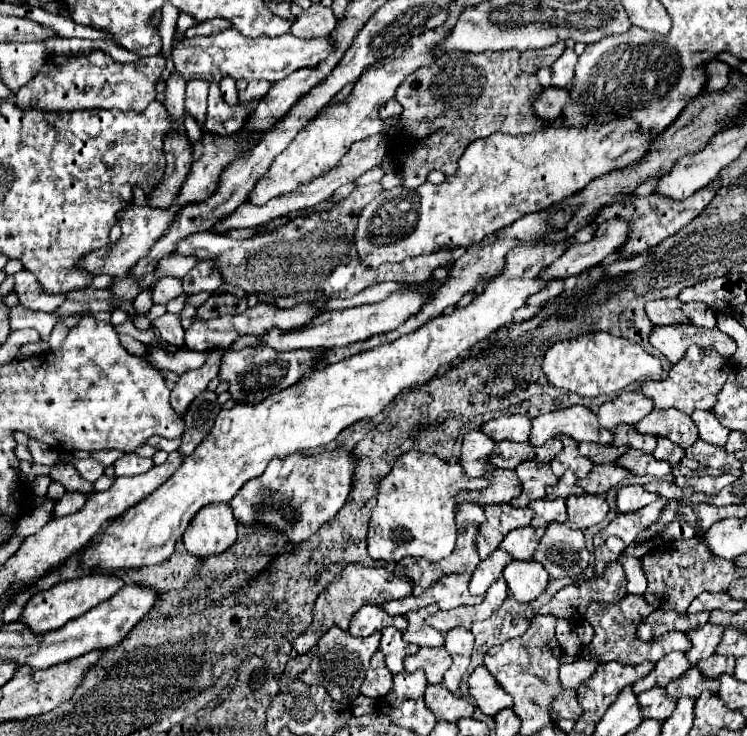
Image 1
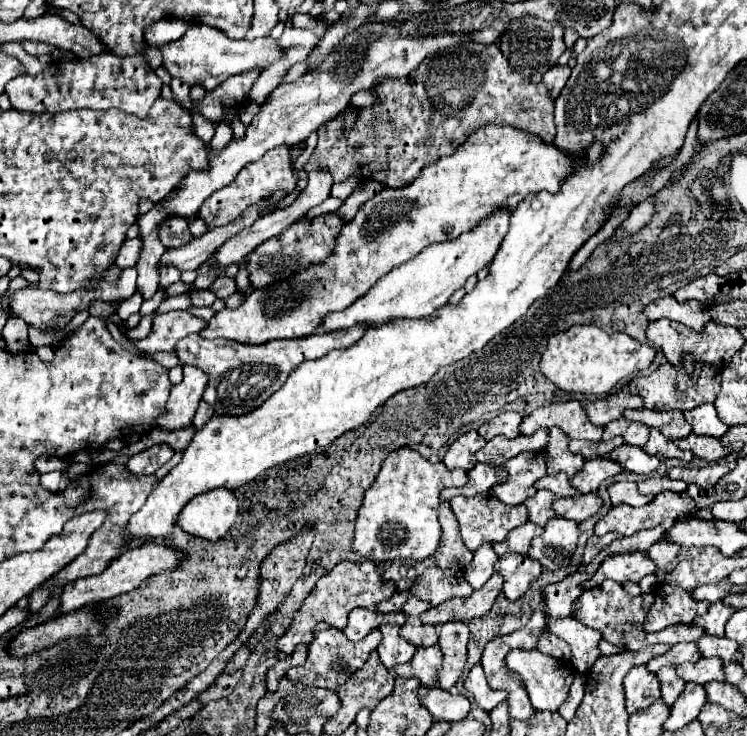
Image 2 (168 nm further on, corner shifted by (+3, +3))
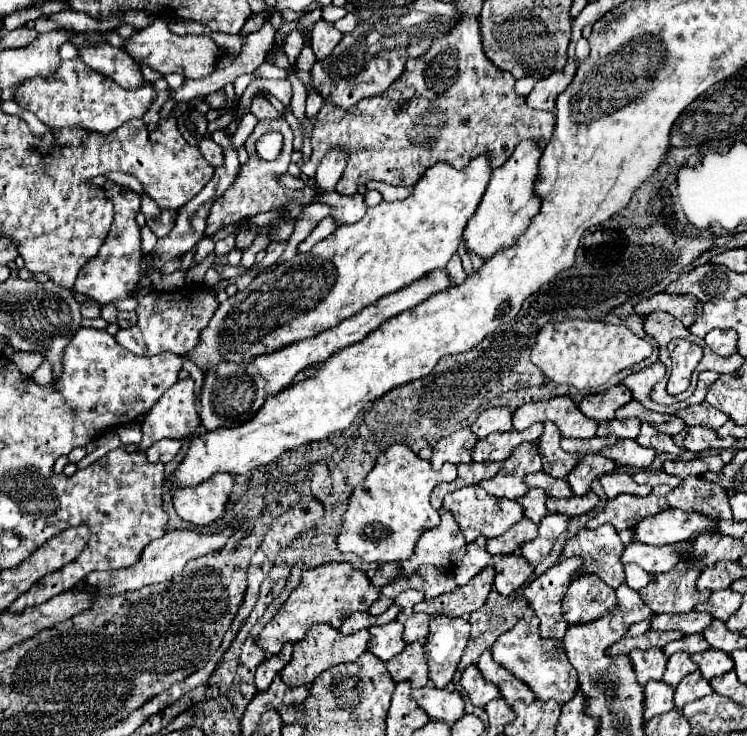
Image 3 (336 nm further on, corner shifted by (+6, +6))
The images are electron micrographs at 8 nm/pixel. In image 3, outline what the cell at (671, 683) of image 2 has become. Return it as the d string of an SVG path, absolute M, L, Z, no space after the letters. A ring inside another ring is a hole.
M674 653L674 657L668 659L668 665L666 665L666 671L664 671L664 681L672 687L676 687L688 673L696 671L698 665L690 659L688 653Z

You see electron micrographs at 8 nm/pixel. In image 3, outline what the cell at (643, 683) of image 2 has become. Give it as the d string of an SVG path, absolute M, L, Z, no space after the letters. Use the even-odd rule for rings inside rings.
M634 649L630 651L630 659L634 663L636 679L640 685L646 685L650 679L662 679L668 657L662 653L662 649Z

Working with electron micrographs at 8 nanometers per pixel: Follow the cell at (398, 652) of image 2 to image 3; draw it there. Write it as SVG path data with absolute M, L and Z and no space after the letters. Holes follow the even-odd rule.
M392 621L382 627L370 627L368 631L370 631L368 651L378 659L382 659L384 663L402 653L402 649L406 647L406 643L402 641L404 627L400 621Z

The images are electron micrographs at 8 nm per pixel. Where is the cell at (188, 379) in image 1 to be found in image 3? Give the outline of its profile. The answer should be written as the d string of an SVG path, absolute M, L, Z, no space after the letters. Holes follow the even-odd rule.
M180 379L150 409L142 423L142 441L138 451L146 451L160 439L184 439L200 425L198 405L194 401L194 381Z

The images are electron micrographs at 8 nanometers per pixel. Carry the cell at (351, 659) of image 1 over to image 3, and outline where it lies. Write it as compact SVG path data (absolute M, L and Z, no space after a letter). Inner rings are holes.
M318 623L318 625L312 625L308 631L306 631L306 637L298 643L294 643L294 653L292 653L292 659L290 663L282 669L280 677L286 685L290 687L300 687L300 685L310 685L324 669L332 667L332 665L338 665L338 663L350 663L350 661L356 661L364 651L366 651L366 645L368 645L368 631L362 629L358 633L352 633L352 635L342 635L338 629L332 629L330 625L326 623Z

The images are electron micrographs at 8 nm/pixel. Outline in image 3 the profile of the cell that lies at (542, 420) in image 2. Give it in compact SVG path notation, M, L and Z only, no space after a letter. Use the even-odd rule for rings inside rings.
M554 397L548 401L538 401L538 403L528 403L522 405L514 411L512 423L514 429L524 431L532 423L546 423L552 421L558 425L560 433L564 437L576 437L576 439L590 439L596 435L598 423L588 419L570 397Z

